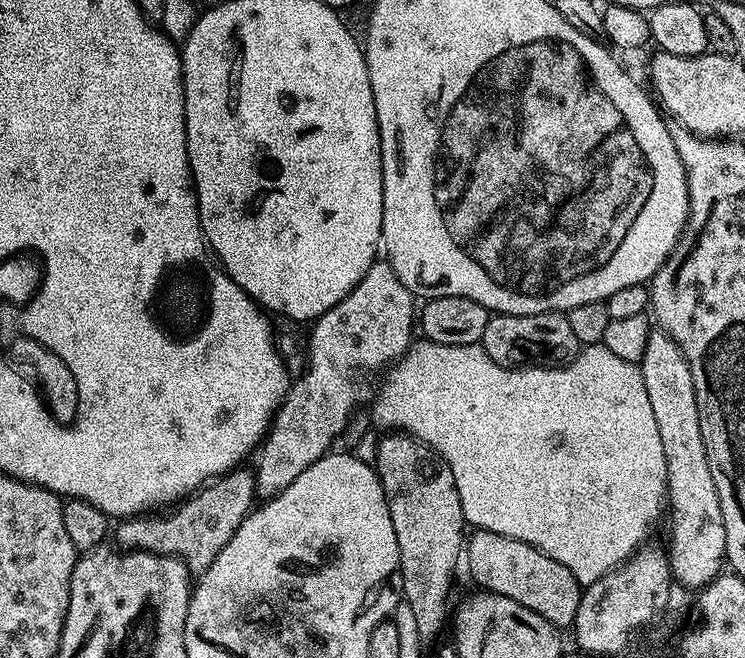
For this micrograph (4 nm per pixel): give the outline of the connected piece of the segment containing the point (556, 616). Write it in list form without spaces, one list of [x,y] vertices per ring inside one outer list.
[[[476,530],[466,540],[466,568],[467,564],[483,591],[514,598],[514,602],[534,610],[534,614],[542,614],[557,629],[575,625],[582,585],[562,562],[554,562],[542,550],[506,534]]]

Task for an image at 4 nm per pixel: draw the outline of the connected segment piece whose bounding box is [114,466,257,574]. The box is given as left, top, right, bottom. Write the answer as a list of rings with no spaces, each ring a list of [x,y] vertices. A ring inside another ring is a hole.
[[[244,466],[232,469],[228,475],[205,484],[199,492],[193,492],[188,499],[180,501],[163,514],[141,514],[121,519],[117,523],[120,525],[114,528],[115,543],[124,550],[179,556],[189,573],[203,574],[228,545],[230,538],[234,538],[254,507],[257,499],[256,477],[246,469]]]

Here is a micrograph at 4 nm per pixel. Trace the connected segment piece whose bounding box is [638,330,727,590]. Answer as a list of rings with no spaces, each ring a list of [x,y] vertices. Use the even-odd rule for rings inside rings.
[[[663,330],[653,331],[652,337],[646,342],[646,354],[638,365],[642,374],[642,382],[646,382],[646,392],[650,394],[650,410],[654,410],[654,422],[658,422],[658,434],[662,434],[662,446],[666,454],[666,468],[668,470],[668,501],[672,512],[672,548],[670,547],[670,563],[672,565],[672,575],[675,583],[680,584],[684,588],[693,588],[699,590],[707,586],[707,584],[718,575],[721,575],[722,569],[726,564],[726,526],[722,516],[722,506],[718,498],[718,486],[714,482],[714,474],[710,470],[710,462],[706,458],[706,446],[702,442],[702,426],[700,425],[700,415],[698,414],[698,398],[694,390],[694,378],[690,374],[690,366],[686,362],[686,358],[682,354],[682,350],[668,337],[667,332]]]

